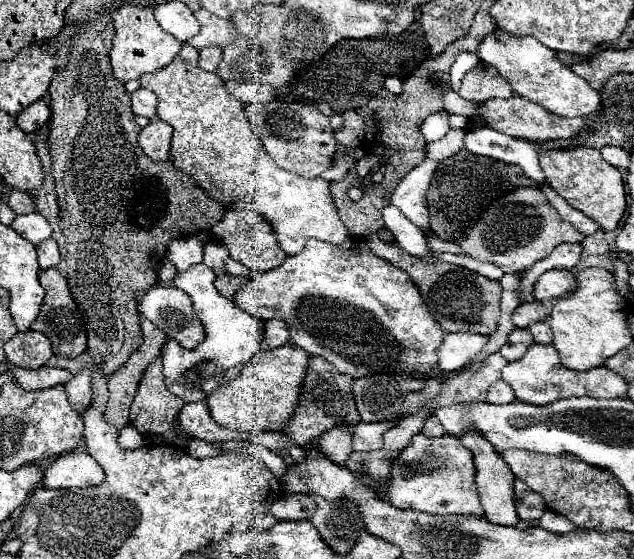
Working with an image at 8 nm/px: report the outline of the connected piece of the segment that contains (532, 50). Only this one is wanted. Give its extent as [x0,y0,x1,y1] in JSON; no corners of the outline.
[477,27,601,117]

